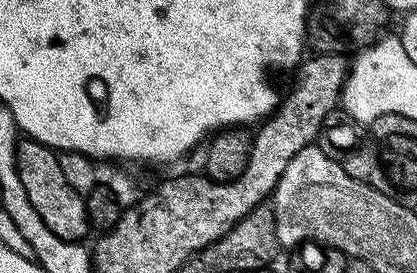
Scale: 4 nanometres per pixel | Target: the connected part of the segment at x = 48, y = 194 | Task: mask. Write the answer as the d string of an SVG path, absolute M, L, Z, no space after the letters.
M31 139L17 140L16 166L18 179L22 179L22 187L26 187L26 199L30 199L30 207L42 215L42 223L46 223L46 227L50 227L58 239L83 242L84 236L90 233L86 197L74 191L74 187L70 187L70 182L62 176L57 150Z

